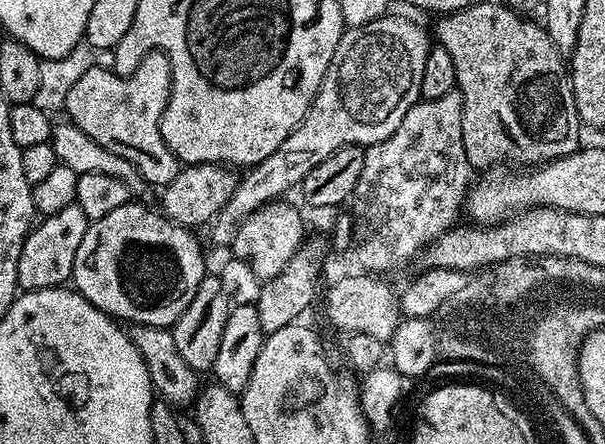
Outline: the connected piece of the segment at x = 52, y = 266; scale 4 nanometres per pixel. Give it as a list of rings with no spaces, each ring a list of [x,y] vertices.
[[[77,202],[67,205],[67,209],[59,209],[59,213],[44,216],[23,241],[17,270],[18,288],[22,292],[26,292],[68,284],[73,278],[75,253],[79,253],[83,233],[87,233],[90,222],[87,213],[83,213],[83,209],[79,209]]]

